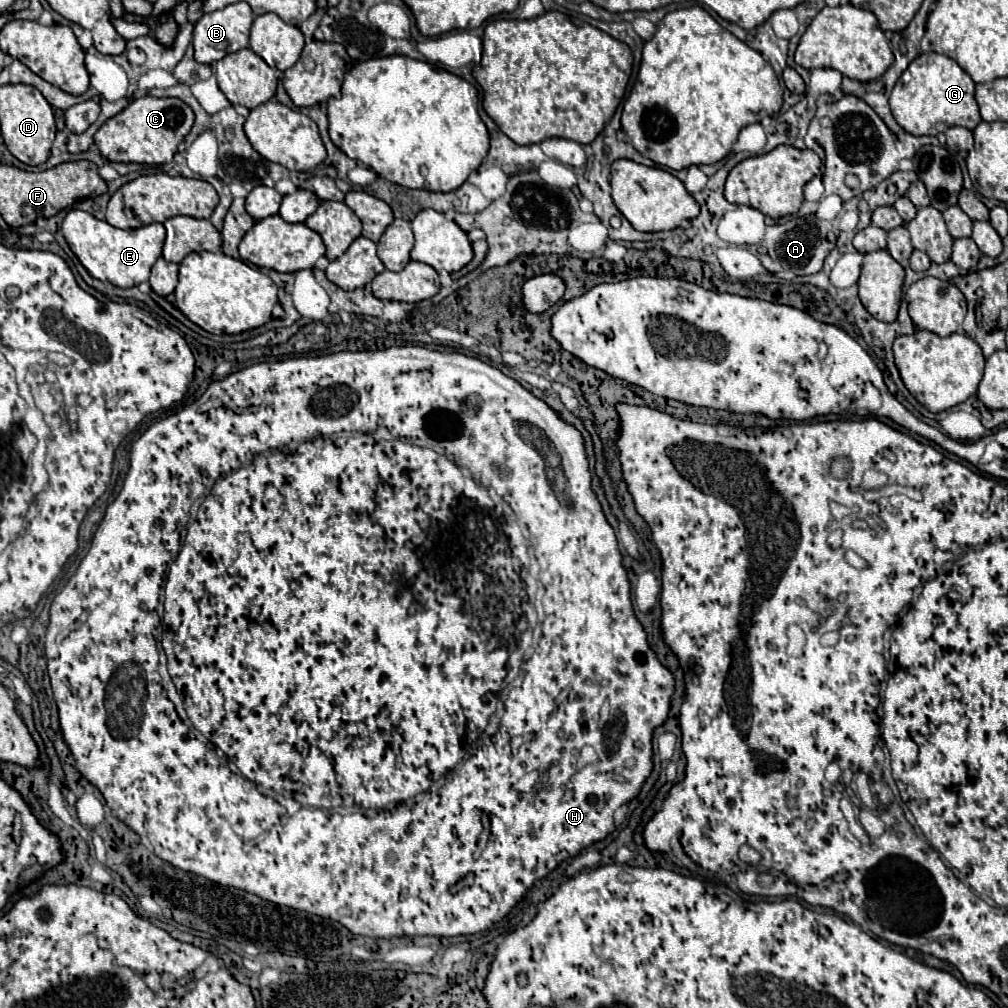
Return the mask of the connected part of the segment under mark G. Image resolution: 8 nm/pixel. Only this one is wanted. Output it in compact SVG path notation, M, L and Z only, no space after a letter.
M921 53L909 63L891 91L889 105L895 121L911 135L939 135L953 125L975 129L981 121L973 79L953 59L939 53Z

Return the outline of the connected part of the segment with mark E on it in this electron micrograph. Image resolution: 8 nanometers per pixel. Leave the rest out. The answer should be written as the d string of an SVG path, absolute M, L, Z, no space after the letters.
M74 208L65 215L61 229L71 251L77 255L91 277L109 281L123 289L135 287L149 279L149 271L161 255L165 239L165 227L161 223L151 223L139 229L117 229L107 221L99 221L93 215Z

